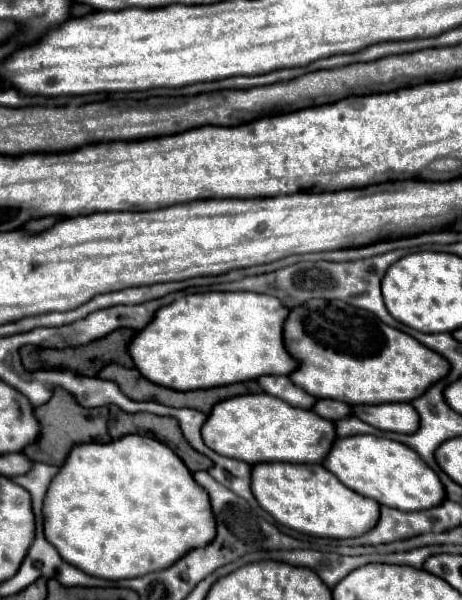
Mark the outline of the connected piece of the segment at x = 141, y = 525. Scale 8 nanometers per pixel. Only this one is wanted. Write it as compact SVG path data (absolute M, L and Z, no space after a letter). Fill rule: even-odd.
M128 434L108 444L76 444L44 498L44 536L58 554L86 574L122 580L138 578L138 572L156 572L172 566L188 550L206 546L216 536L216 522L206 492L194 482L184 462L162 442Z

